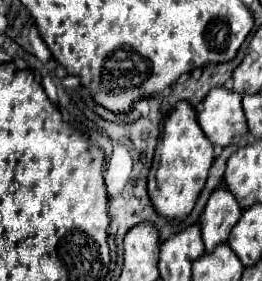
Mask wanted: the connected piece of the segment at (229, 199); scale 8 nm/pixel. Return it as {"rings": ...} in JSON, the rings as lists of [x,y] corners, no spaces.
{"rings":[[[225,186],[217,188],[211,194],[199,220],[205,252],[213,252],[213,248],[227,242],[227,236],[231,228],[239,222],[239,216],[241,216],[241,208],[233,198],[233,194],[229,194]]]}

